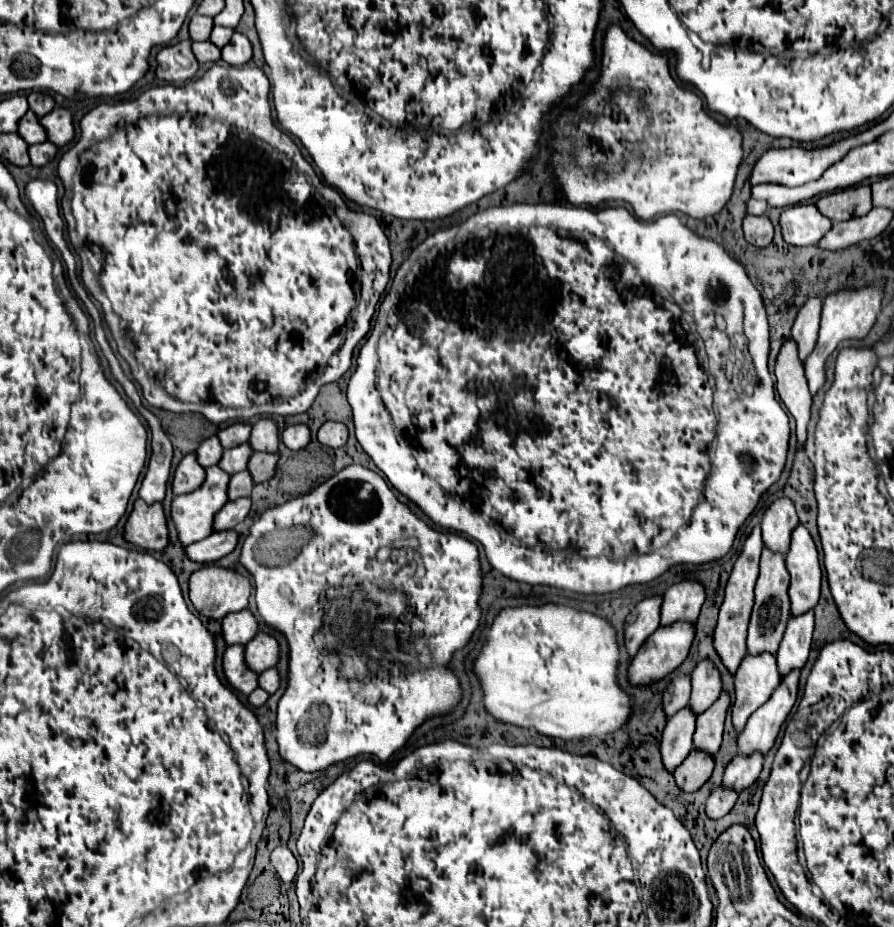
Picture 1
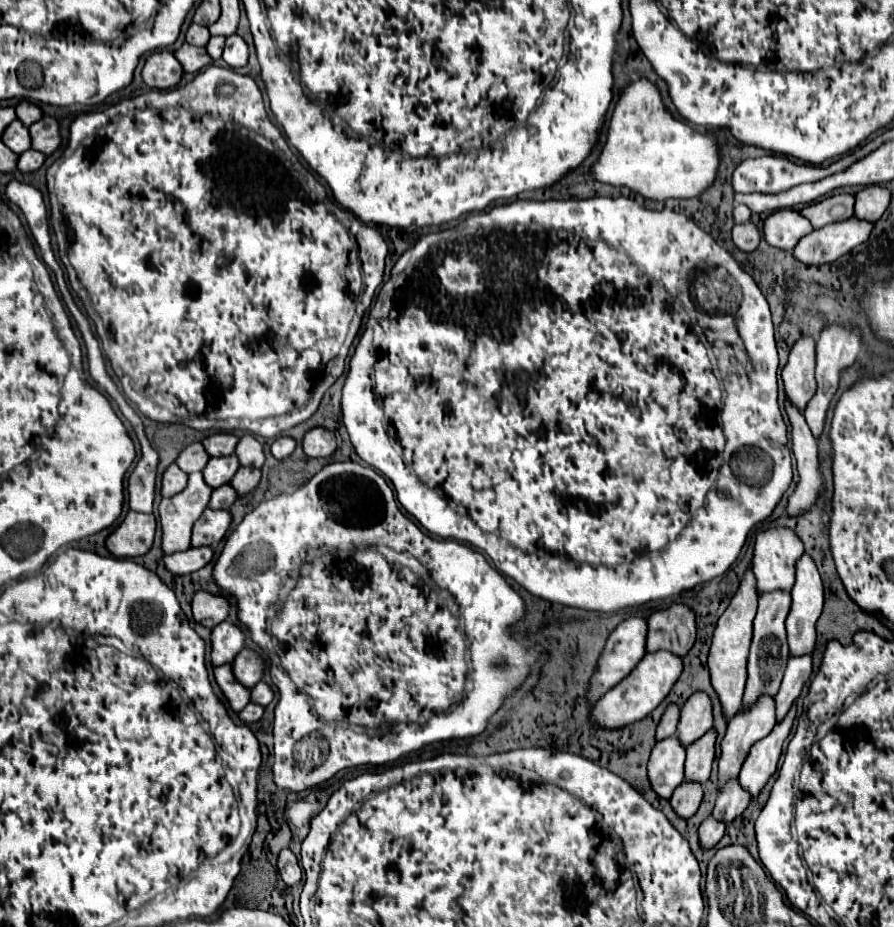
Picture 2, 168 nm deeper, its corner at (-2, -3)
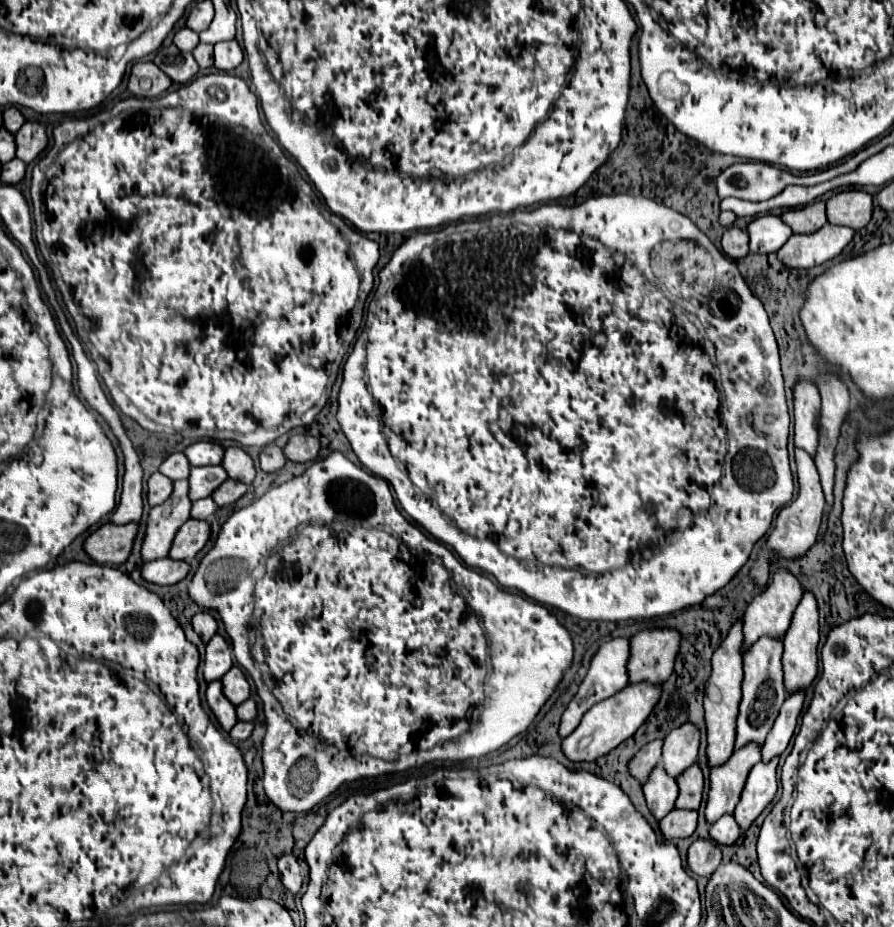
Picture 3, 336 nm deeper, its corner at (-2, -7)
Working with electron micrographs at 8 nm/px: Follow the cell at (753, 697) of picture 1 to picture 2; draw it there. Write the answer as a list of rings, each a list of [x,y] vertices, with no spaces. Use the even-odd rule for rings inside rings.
[[[759,699],[755,707],[747,713],[739,713],[735,719],[729,721],[727,733],[721,741],[721,755],[719,755],[719,789],[735,779],[741,771],[749,749],[767,737],[775,727],[775,701],[773,699]]]

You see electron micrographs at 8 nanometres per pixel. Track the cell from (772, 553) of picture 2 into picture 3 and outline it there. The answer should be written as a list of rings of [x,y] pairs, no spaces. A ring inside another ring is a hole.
[[[775,569],[771,581],[761,589],[761,593],[757,593],[757,597],[753,597],[753,601],[749,603],[745,615],[743,615],[743,633],[745,633],[745,645],[743,651],[755,643],[761,635],[771,635],[771,637],[783,637],[783,633],[789,627],[789,621],[793,617],[795,607],[799,605],[803,595],[803,587],[799,583],[799,579],[795,579],[795,575],[789,569]]]

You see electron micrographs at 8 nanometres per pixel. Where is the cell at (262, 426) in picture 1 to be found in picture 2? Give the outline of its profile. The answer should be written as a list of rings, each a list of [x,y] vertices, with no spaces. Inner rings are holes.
[[[243,435],[235,447],[235,455],[241,467],[261,467],[265,461],[263,445],[253,435]]]

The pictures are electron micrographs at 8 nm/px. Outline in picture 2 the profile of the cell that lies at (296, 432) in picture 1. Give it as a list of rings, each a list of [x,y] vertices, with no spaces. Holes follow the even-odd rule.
[[[279,437],[271,445],[271,455],[275,459],[285,459],[293,453],[293,449],[295,449],[295,441],[291,437]]]

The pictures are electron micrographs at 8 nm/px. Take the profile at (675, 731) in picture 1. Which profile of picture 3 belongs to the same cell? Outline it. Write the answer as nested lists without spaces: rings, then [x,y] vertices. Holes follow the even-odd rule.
[[[661,765],[653,767],[651,775],[647,777],[647,783],[643,783],[647,807],[657,819],[663,819],[675,807],[677,791],[677,779],[671,779],[671,775],[667,775]]]

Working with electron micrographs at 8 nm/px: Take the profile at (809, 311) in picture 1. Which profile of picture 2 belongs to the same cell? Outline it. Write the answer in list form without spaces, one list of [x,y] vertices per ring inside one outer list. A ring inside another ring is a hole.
[[[803,337],[797,341],[797,345],[793,345],[789,361],[783,369],[787,401],[801,413],[805,411],[809,399],[815,395],[817,389],[813,369],[815,369],[815,341],[811,337]]]

